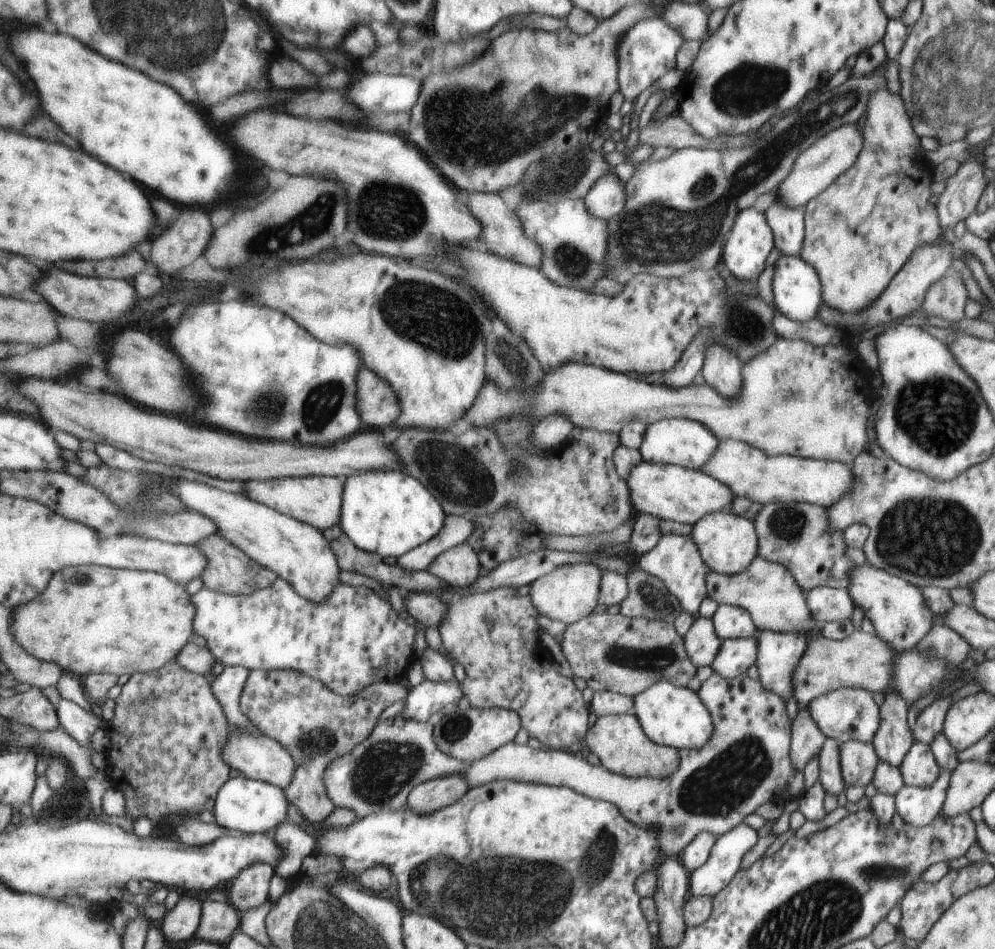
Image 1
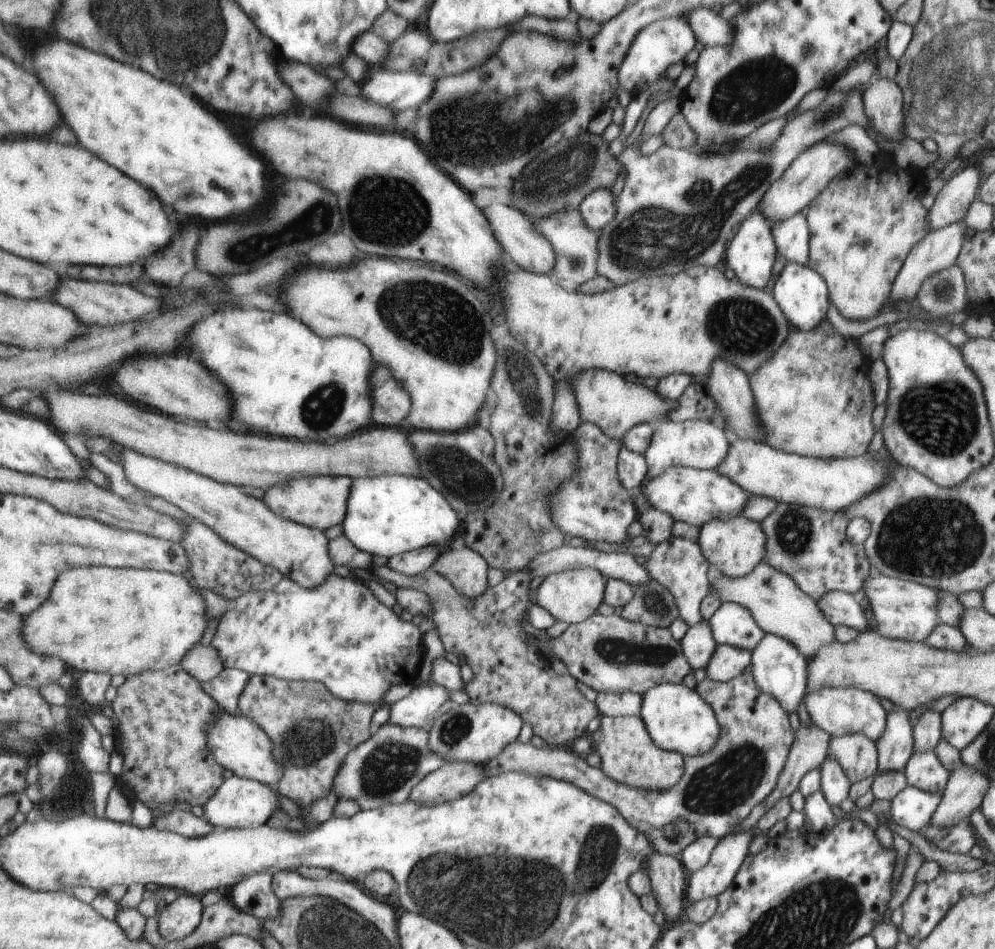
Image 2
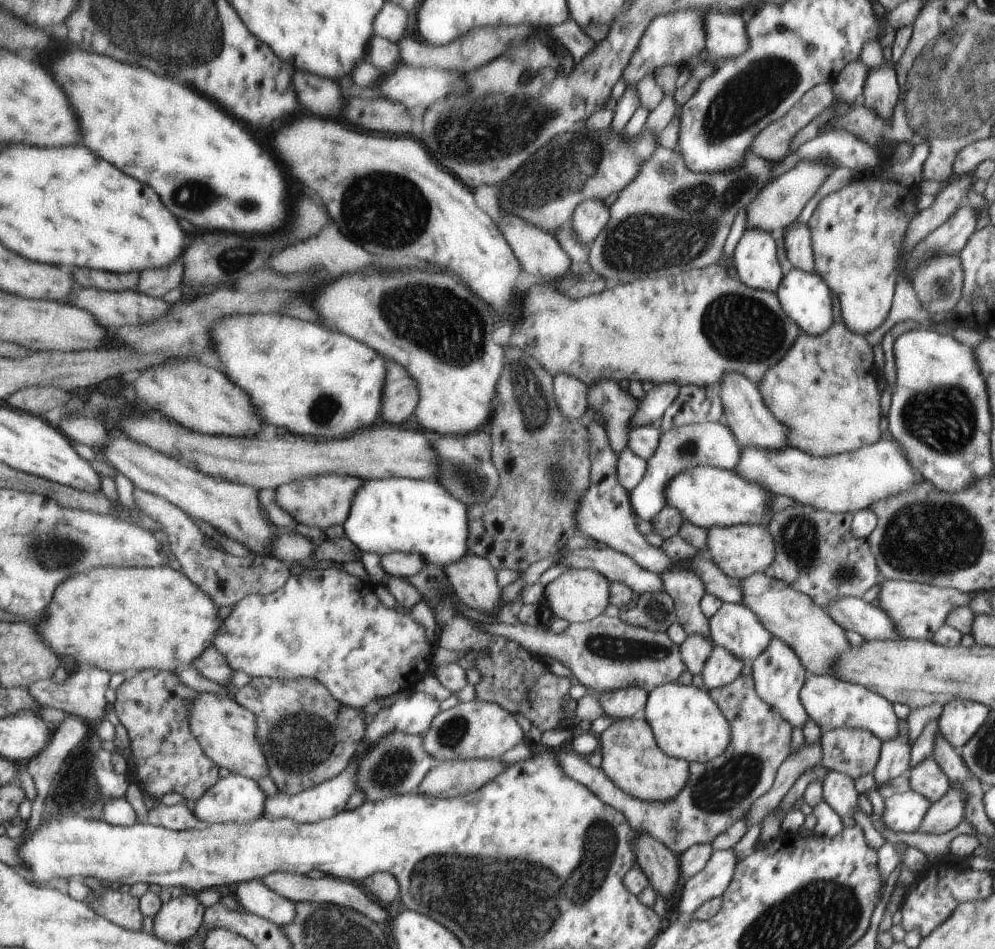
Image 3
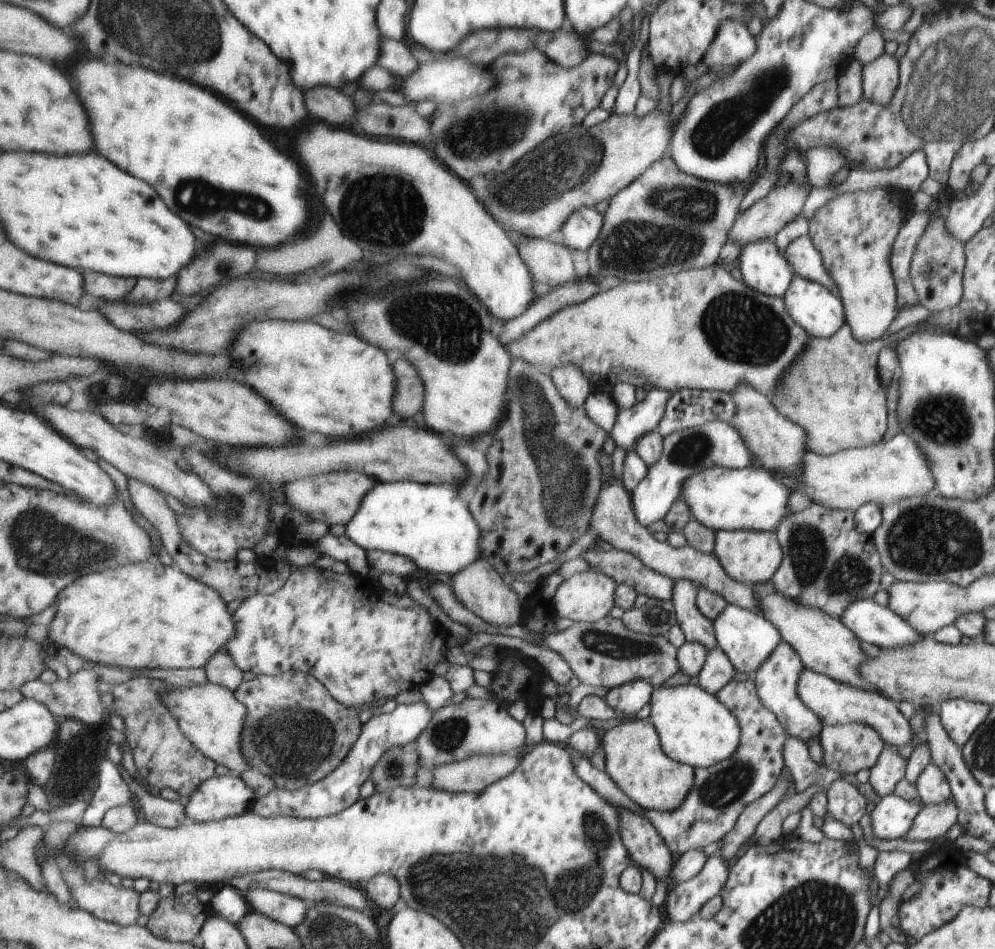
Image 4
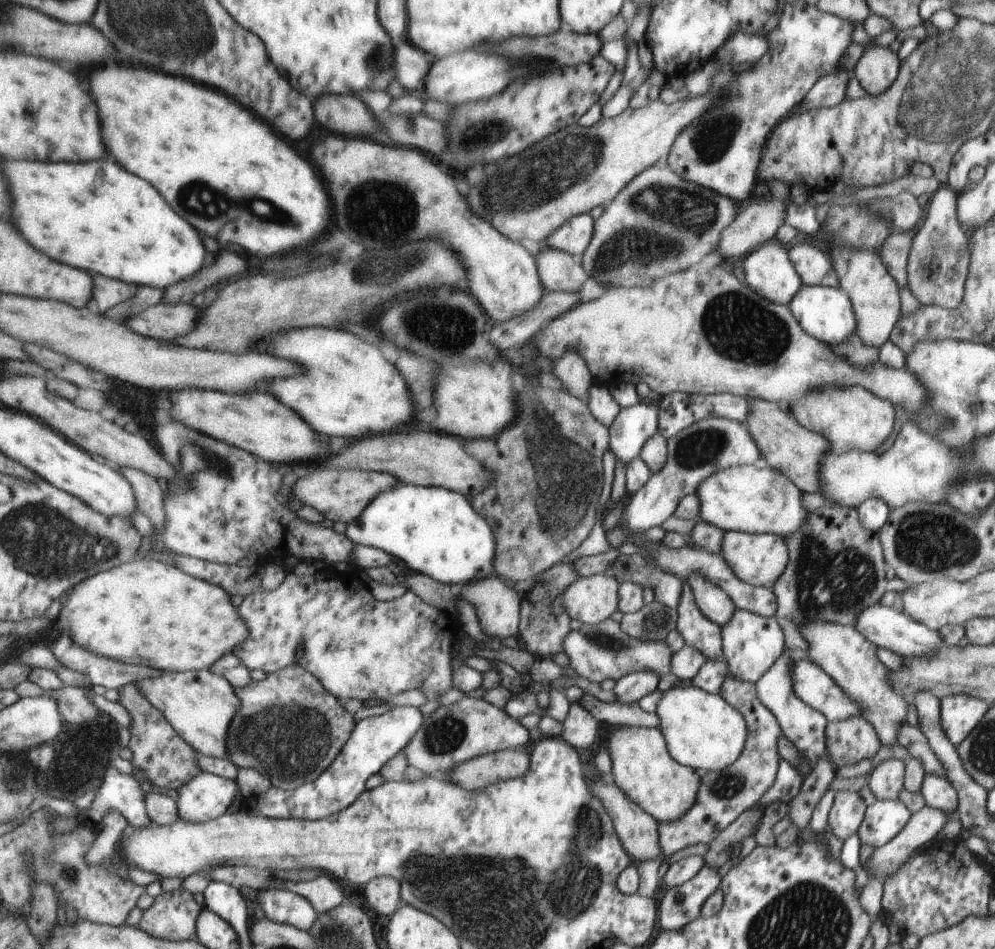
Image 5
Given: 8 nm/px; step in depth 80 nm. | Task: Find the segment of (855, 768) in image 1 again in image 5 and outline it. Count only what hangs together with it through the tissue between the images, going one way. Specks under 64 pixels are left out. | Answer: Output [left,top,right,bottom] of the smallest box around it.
[827,717,883,771]

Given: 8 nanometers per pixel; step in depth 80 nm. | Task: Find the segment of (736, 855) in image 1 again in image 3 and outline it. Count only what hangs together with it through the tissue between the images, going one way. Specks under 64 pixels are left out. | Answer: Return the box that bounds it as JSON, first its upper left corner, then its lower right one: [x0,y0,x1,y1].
[677,848,737,918]

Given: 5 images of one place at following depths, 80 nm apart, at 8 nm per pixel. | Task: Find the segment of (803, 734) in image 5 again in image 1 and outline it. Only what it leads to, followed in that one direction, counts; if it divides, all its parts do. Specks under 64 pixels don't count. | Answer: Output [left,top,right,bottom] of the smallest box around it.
[756,631,808,699]

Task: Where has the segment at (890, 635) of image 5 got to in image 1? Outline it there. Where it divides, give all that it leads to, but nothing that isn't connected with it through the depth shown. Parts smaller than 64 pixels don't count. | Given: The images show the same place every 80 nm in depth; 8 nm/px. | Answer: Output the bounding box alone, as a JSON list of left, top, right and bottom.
[805,586,853,624]

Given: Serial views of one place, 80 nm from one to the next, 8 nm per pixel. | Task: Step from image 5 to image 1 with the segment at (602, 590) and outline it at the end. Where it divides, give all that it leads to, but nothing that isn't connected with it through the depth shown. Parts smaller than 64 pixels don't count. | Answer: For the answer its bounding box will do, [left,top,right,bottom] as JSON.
[529,562,602,625]

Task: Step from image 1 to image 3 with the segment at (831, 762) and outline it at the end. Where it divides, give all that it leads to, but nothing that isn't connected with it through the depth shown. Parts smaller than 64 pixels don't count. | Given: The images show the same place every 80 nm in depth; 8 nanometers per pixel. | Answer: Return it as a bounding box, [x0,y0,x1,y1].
[823,771,859,817]

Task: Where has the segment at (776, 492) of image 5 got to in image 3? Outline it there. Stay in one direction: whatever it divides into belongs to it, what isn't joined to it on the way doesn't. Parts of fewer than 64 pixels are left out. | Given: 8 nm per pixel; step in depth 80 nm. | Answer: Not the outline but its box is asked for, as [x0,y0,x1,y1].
[665,465,774,529]

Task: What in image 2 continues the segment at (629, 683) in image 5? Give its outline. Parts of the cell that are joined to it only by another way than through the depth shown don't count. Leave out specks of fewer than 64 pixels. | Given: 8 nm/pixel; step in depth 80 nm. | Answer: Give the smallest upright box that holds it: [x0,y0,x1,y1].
[594,692,642,717]

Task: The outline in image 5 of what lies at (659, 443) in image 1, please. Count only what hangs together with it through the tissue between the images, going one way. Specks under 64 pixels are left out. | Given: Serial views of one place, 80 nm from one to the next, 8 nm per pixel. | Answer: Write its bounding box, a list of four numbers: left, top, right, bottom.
[607,417,762,549]

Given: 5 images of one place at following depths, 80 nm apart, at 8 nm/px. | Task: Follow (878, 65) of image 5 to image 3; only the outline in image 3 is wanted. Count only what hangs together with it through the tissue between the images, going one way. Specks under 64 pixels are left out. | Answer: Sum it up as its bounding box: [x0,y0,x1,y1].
[861,64,900,121]

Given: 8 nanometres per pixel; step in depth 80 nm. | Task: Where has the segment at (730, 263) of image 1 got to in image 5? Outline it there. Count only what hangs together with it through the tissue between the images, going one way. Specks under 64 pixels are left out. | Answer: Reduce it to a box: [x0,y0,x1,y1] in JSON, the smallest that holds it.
[740,240,803,305]

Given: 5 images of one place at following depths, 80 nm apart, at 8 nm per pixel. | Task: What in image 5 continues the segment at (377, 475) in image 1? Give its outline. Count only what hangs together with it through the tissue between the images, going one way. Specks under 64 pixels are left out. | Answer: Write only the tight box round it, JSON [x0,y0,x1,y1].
[345,482,500,589]

